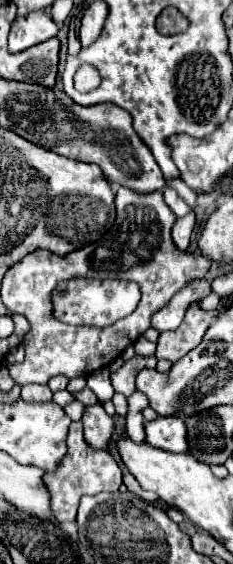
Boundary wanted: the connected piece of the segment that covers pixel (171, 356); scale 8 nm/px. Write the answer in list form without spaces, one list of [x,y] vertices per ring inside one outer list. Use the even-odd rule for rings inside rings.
[[[192,303],[186,309],[184,321],[176,331],[160,333],[156,343],[156,359],[168,359],[172,363],[178,361],[202,341],[202,335],[206,333],[210,323],[212,323],[212,315],[200,309],[198,303]]]

